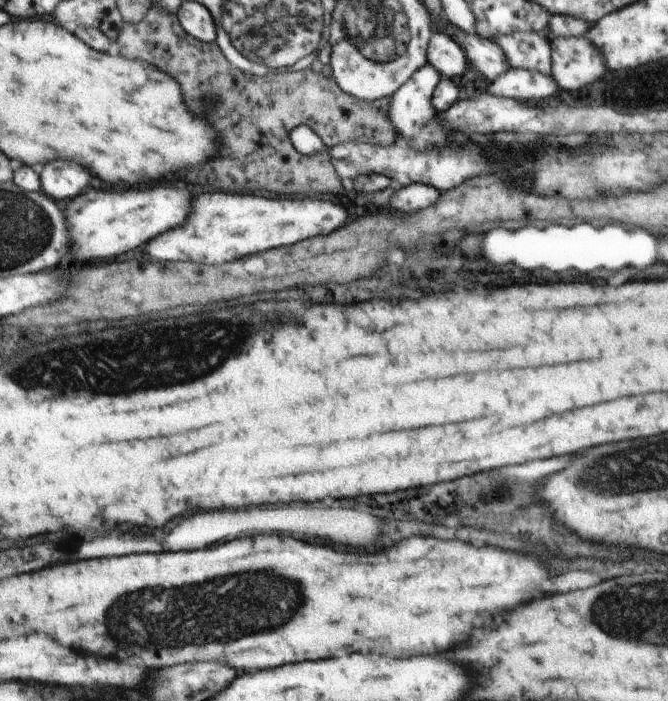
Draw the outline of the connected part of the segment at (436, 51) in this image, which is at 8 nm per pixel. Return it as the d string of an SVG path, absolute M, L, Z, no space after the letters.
M443 33L433 34L427 52L427 63L442 74L443 79L454 78L464 72L467 54L462 46Z

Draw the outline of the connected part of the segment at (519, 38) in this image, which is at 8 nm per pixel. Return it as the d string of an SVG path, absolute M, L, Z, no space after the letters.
M521 32L492 38L506 54L508 66L551 76L551 44L546 33Z

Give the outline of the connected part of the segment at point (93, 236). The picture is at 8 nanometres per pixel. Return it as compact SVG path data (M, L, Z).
M154 186L142 190L122 190L110 194L110 190L90 190L68 202L67 222L71 228L71 254L76 260L112 260L128 250L136 250L150 238L180 226L188 214L194 212L190 206L192 194L182 188Z

